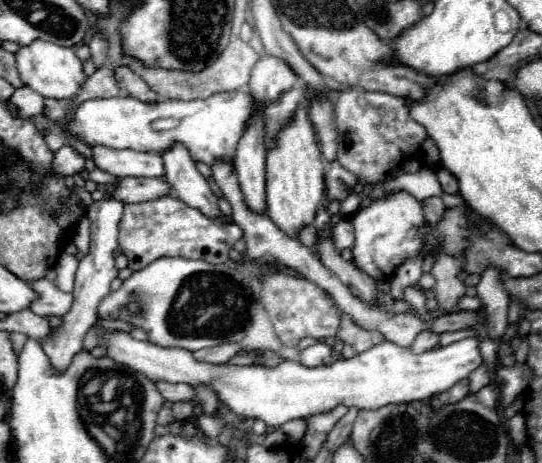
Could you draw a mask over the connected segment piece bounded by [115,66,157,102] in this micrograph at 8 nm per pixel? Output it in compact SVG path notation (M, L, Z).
M117 68L115 70L115 80L117 84L129 92L129 96L143 100L143 102L155 102L157 100L157 92L153 92L137 74L133 74L129 68Z

